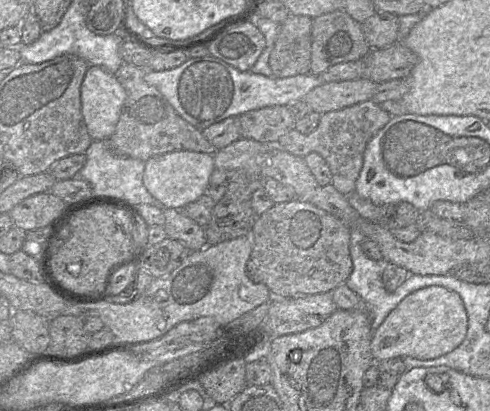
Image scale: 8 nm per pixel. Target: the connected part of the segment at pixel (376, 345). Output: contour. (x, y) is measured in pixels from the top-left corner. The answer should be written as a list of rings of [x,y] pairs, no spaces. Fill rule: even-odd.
[[[431,285],[407,295],[373,332],[370,350],[374,361],[395,357],[433,359],[449,353],[465,338],[467,313],[453,290]]]

